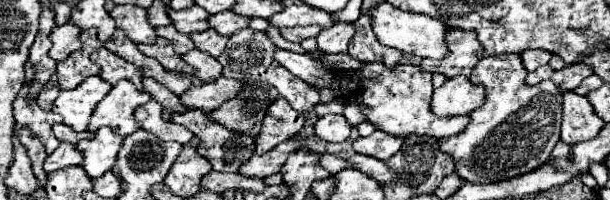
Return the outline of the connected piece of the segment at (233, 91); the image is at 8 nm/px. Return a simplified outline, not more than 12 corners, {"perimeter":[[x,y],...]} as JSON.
{"perimeter":[[237,79],[193,87],[181,95],[189,109],[211,113],[221,103],[237,97],[243,85]]}

